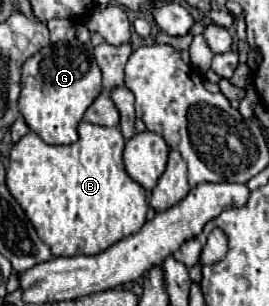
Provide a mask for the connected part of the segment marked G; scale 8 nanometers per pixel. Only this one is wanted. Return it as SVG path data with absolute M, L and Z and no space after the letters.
M72 40L42 48L22 68L22 94L18 110L26 124L48 144L72 144L78 140L78 124L88 106L102 92L102 72L94 62L92 48Z

